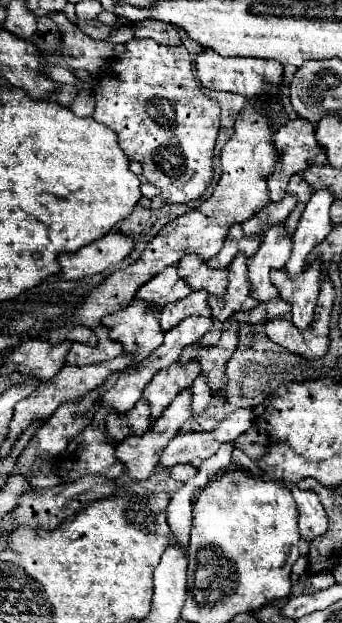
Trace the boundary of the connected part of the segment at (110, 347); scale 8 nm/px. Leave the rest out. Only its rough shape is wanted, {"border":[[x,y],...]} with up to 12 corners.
{"border":[[103,325],[93,329],[99,345],[89,357],[67,359],[73,367],[111,361],[123,353],[121,345],[107,341]]}

